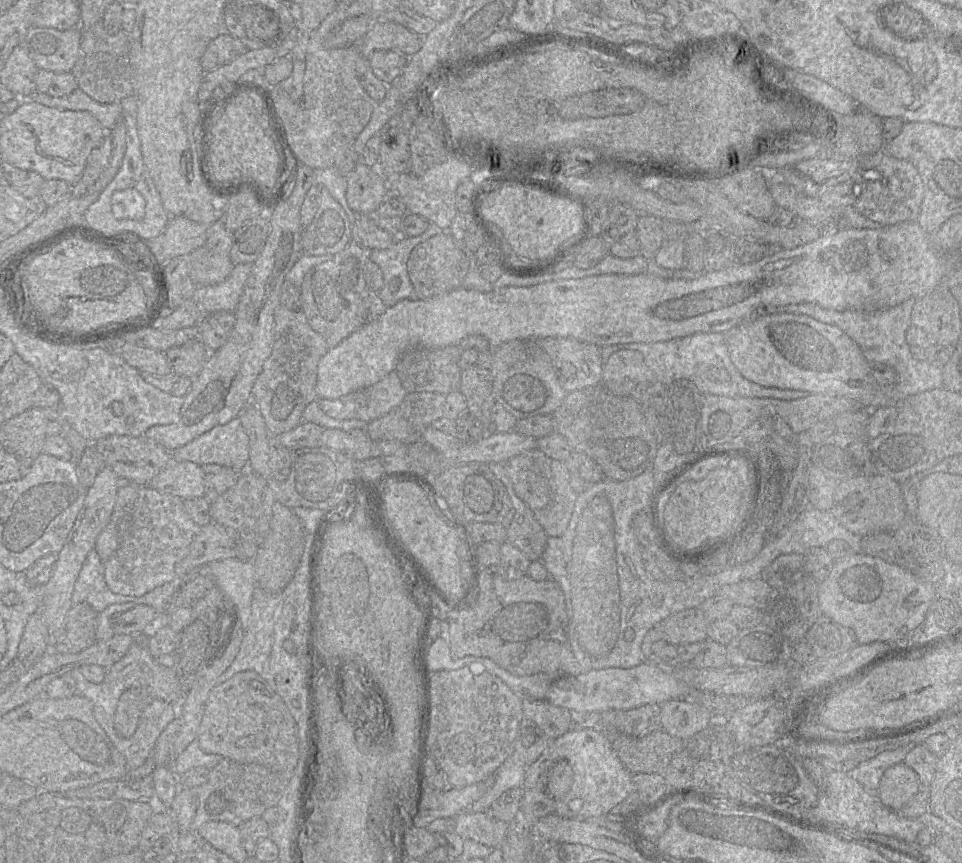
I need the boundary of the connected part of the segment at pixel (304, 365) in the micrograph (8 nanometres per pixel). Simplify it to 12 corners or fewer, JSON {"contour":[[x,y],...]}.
{"contour":[[279,305],[251,391],[271,436],[302,422],[329,351],[303,310]]}

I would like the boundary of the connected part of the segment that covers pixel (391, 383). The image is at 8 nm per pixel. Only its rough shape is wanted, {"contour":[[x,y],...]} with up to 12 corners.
{"contour":[[394,370],[340,398],[318,399],[332,418],[369,423],[406,394]]}

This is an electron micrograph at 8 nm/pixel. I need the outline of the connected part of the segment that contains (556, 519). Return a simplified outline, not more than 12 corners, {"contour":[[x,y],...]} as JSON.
{"contour":[[533,449],[503,463],[549,537],[577,495],[564,462]]}

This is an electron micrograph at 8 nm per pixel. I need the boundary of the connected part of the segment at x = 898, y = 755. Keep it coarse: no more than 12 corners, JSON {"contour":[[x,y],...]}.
{"contour":[[915,742],[884,751],[849,771],[865,790],[877,793],[884,772],[904,762]]}

